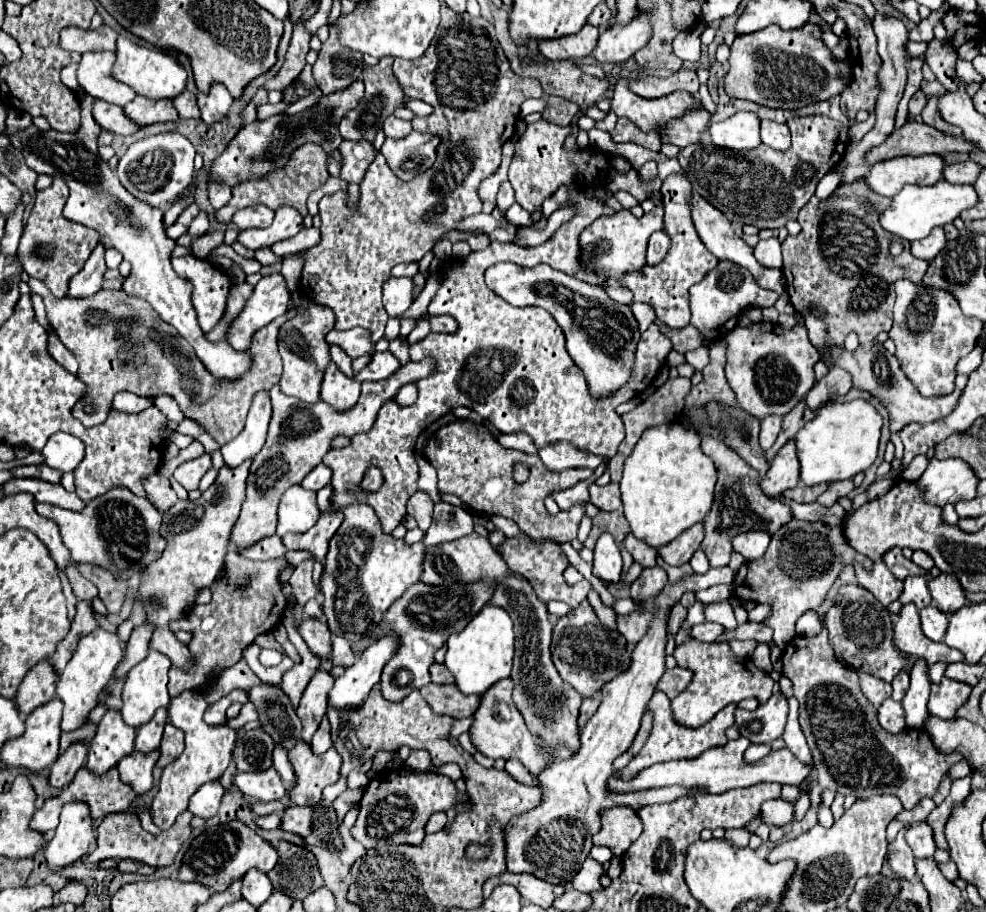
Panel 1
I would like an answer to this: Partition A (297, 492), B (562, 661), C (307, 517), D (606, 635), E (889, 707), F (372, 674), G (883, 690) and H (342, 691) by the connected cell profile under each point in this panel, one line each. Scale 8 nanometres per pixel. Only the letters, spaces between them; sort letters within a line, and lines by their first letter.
A C
B D
E
F H
G

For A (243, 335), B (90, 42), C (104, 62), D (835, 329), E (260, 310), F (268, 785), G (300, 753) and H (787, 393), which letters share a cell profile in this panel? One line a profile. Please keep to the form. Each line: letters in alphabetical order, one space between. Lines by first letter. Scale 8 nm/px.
A E
B
C
D
F
G
H

